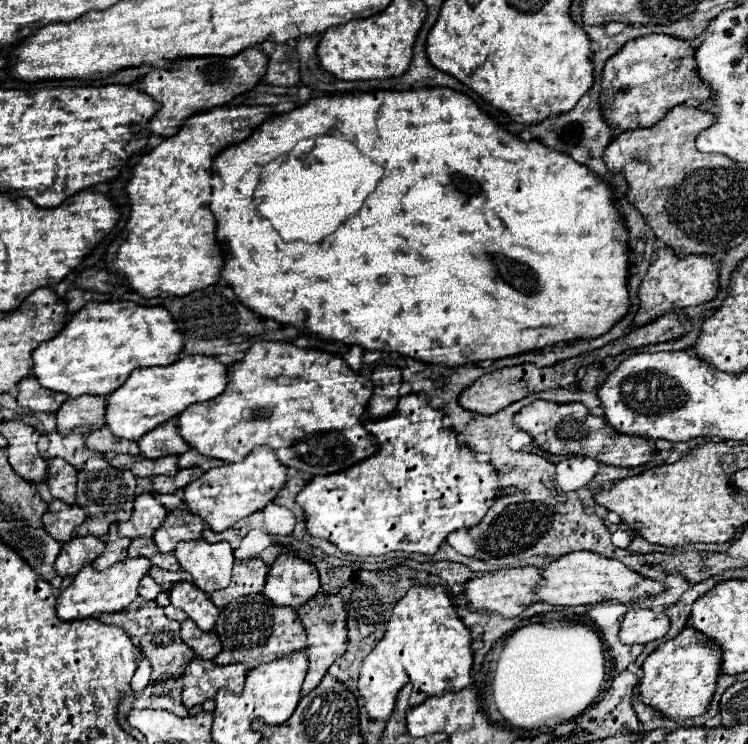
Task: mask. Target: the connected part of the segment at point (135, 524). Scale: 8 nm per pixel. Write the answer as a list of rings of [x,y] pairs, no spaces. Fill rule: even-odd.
[[[141,493],[135,497],[135,509],[133,515],[127,523],[119,525],[119,535],[129,537],[129,539],[139,539],[139,537],[153,537],[157,527],[167,517],[167,509],[149,493]]]

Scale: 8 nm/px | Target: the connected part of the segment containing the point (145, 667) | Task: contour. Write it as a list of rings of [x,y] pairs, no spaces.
[[[142,655],[142,659],[131,680],[131,688],[136,692],[141,692],[150,683],[151,678],[151,665],[145,655]]]

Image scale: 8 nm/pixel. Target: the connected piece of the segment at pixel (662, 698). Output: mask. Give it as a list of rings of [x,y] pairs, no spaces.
[[[685,627],[675,639],[659,645],[643,663],[643,679],[639,683],[641,701],[659,709],[663,715],[671,719],[687,719],[695,715],[703,715],[713,697],[717,677],[721,673],[721,651],[693,631],[693,627]]]

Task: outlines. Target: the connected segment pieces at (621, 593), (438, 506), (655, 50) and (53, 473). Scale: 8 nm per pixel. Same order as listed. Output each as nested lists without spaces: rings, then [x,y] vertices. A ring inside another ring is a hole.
[[[573,551],[553,559],[541,571],[541,583],[533,589],[535,601],[549,605],[595,605],[607,599],[617,599],[621,603],[631,599],[645,599],[647,595],[661,593],[665,587],[651,579],[633,573],[617,559],[607,559],[591,551]]]
[[[409,393],[399,397],[397,411],[379,419],[375,425],[373,437],[377,439],[379,449],[371,459],[333,475],[315,475],[299,491],[295,503],[303,509],[305,531],[311,537],[331,541],[343,553],[377,557],[391,551],[433,555],[451,531],[477,525],[493,505],[495,495],[499,495],[501,485],[497,483],[497,471],[489,463],[477,461],[473,451],[459,445],[455,433],[445,429],[441,419],[443,413],[429,407],[429,403],[419,399],[419,395]]]
[[[645,35],[623,45],[603,69],[603,119],[609,127],[617,131],[629,131],[637,127],[651,127],[663,115],[685,101],[705,101],[711,97],[709,87],[699,83],[699,77],[693,73],[693,43],[675,39],[671,35]]]
[[[49,459],[49,491],[55,499],[65,503],[75,503],[75,485],[77,485],[77,469],[69,465],[65,459]]]

